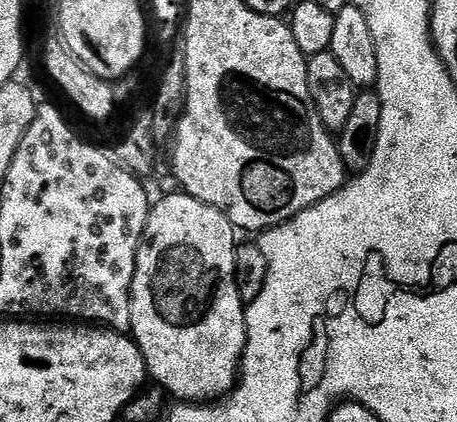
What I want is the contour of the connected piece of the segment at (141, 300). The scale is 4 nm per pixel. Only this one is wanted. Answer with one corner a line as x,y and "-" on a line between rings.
182,192
171,194
168,198
161,199
160,202
156,201
151,207
151,215
147,218
145,224
145,232
137,252
137,264
135,265
135,275
131,285
133,320
131,321
130,333
145,356
150,381
156,387
166,391
170,397
172,394
175,400
183,404
210,404
218,399
225,398
235,389
239,381
243,365
243,353
247,343
247,311
235,279
235,252
237,249
235,237
237,237
235,227
231,225
230,220
220,210

